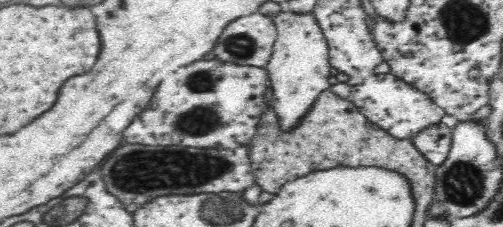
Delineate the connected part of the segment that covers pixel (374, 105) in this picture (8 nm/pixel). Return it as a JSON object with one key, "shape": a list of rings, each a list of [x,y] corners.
{"shape":[[[391,73],[373,75],[361,85],[351,87],[351,95],[355,106],[373,123],[398,138],[411,138],[420,129],[425,129],[432,123],[441,122],[446,111],[435,104],[431,97],[414,85]]]}

